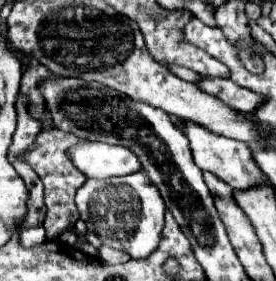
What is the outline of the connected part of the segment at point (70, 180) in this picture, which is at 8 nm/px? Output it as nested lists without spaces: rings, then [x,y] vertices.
[[[49,128],[49,130],[43,130],[35,138],[35,144],[23,154],[25,162],[31,164],[31,168],[37,172],[37,176],[43,180],[43,186],[45,186],[47,214],[45,214],[43,226],[47,230],[49,240],[55,240],[65,228],[73,226],[79,220],[79,212],[75,208],[75,192],[77,192],[79,186],[83,186],[83,182],[87,178],[85,178],[83,172],[79,172],[79,168],[73,168],[73,162],[67,156],[67,150],[73,144],[79,144],[79,142],[89,142],[89,140],[81,140],[81,138],[73,136],[73,134],[65,134],[65,132],[57,130],[57,128]]]

